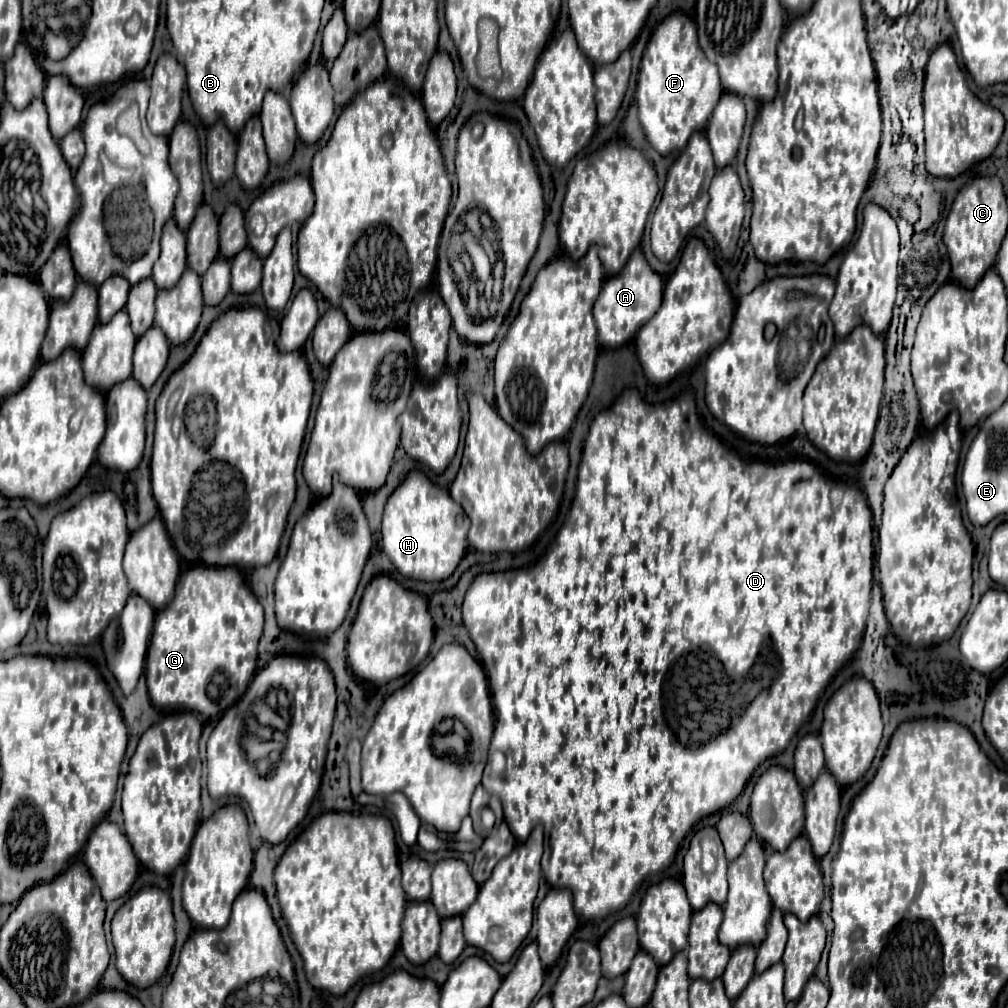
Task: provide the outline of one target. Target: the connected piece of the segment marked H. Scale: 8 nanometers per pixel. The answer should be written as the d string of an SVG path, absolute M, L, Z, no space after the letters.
M414 470L394 490L384 508L382 550L402 576L422 582L442 582L454 574L466 554L468 528L468 516L462 506L422 472Z

